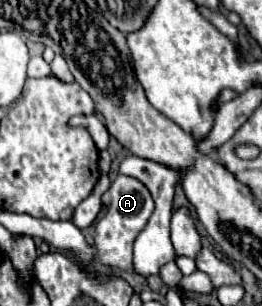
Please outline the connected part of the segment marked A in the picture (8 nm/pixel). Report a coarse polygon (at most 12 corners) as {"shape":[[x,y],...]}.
{"shape":[[117,175],[95,225],[97,259],[133,272],[153,213],[139,179]]}

